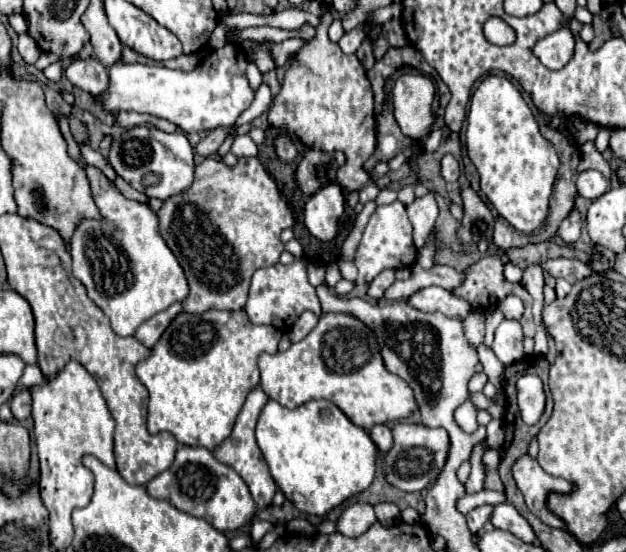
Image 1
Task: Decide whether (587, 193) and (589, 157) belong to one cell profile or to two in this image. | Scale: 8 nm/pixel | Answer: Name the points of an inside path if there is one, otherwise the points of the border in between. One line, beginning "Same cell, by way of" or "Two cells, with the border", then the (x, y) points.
Two cells, with the border (577, 173), (587, 171), (590, 169), (598, 170), (606, 179), (610, 180)

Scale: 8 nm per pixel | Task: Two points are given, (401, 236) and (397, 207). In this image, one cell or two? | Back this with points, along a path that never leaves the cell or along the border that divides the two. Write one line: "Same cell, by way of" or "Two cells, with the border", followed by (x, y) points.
Same cell, by way of (396, 222)

